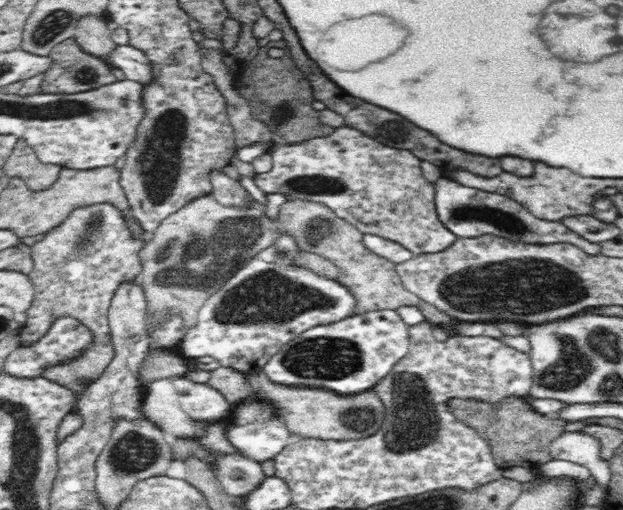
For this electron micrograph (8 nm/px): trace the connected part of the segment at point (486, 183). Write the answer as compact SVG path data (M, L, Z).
M536 164L536 174L528 176L528 178L520 178L516 174L510 174L510 172L502 172L496 178L482 178L482 176L464 172L464 170L452 170L452 172L442 172L442 174L450 174L444 178L462 182L462 186L468 186L468 188L504 194L504 196L520 202L520 206L530 210L530 214L534 214L534 218L546 220L546 222L560 222L564 216L578 216L578 214L592 216L594 202L596 202L594 194L604 190L602 180L584 178L584 176L578 176L570 170L566 170L566 168L550 168L546 164Z

